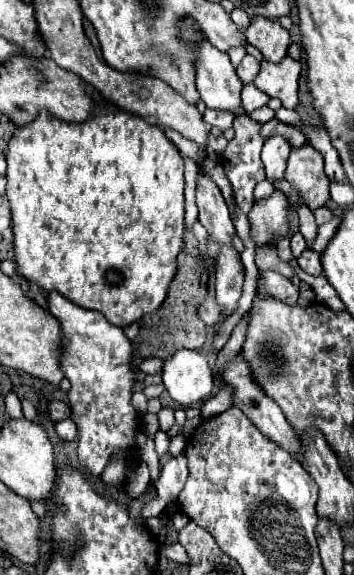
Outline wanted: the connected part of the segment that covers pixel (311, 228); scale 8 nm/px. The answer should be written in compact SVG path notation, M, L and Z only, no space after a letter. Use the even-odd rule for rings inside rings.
M302 206L302 210L298 210L298 220L300 220L300 234L306 238L306 246L312 248L318 234L318 224L314 222L314 214Z

